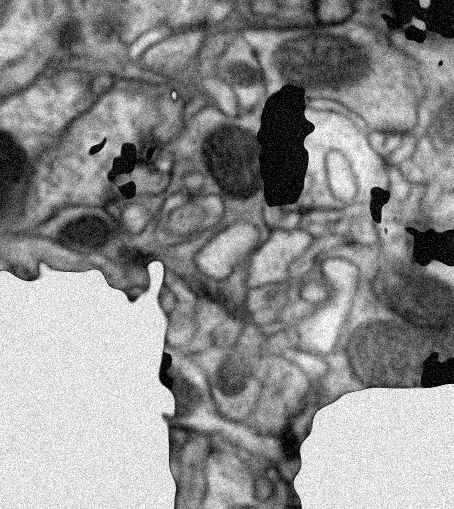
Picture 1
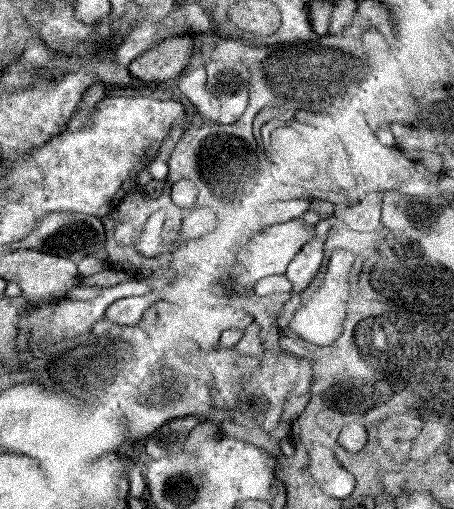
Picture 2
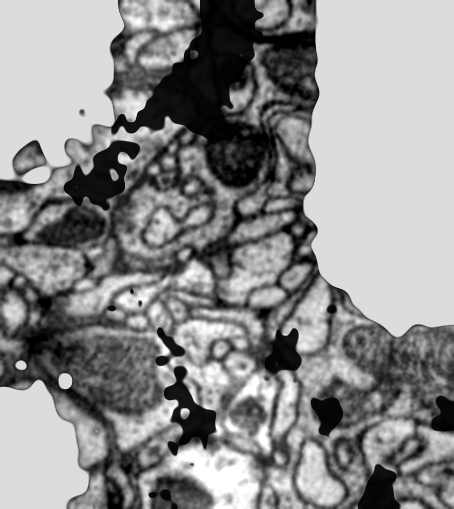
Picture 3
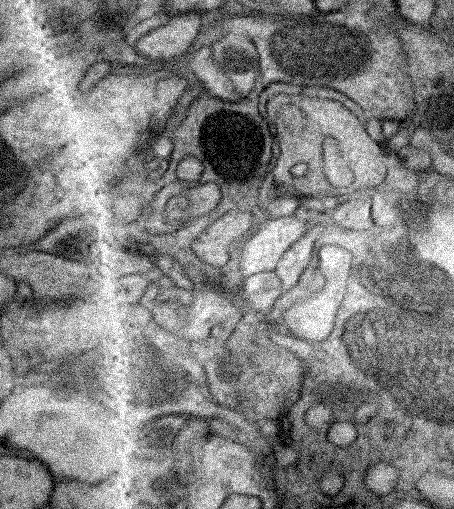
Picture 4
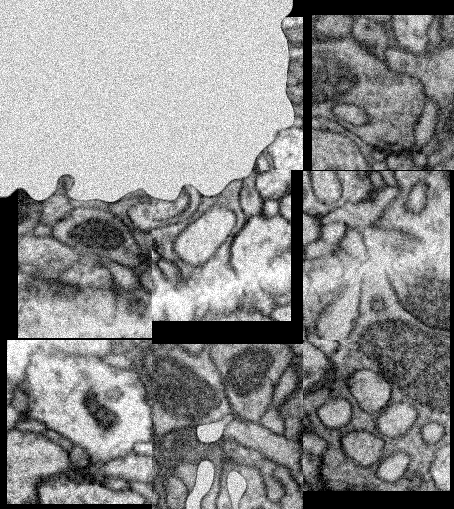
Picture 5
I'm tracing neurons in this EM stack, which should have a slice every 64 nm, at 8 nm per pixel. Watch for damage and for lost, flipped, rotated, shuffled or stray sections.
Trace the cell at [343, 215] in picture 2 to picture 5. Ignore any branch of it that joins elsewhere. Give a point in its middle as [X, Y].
[353, 244]

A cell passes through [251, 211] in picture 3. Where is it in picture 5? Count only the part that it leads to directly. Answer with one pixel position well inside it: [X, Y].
[250, 200]

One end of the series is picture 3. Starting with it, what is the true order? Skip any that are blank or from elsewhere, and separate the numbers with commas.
3, 2, 4, 1, 5

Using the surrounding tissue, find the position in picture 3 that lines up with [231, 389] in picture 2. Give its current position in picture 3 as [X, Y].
[223, 399]

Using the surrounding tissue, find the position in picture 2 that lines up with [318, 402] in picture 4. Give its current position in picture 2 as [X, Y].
[329, 405]

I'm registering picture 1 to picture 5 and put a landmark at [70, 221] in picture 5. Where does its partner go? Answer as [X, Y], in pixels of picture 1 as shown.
[64, 219]

